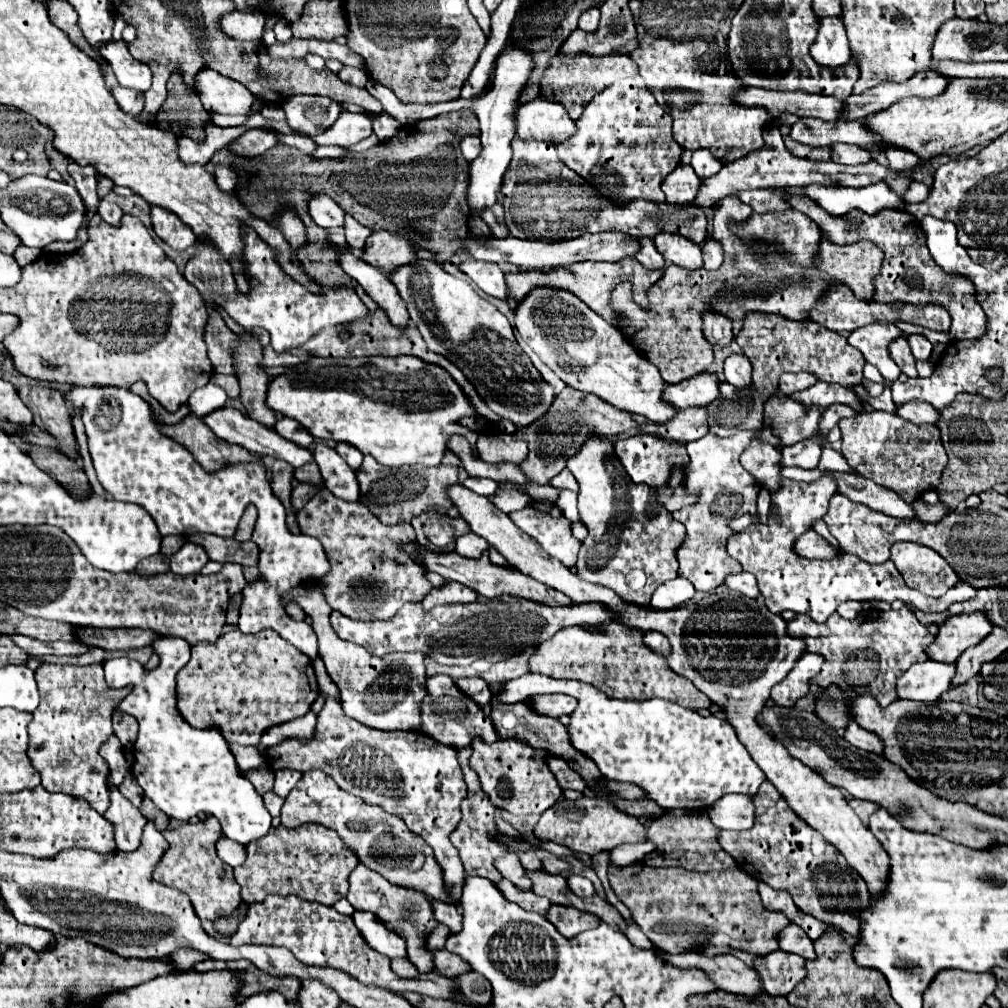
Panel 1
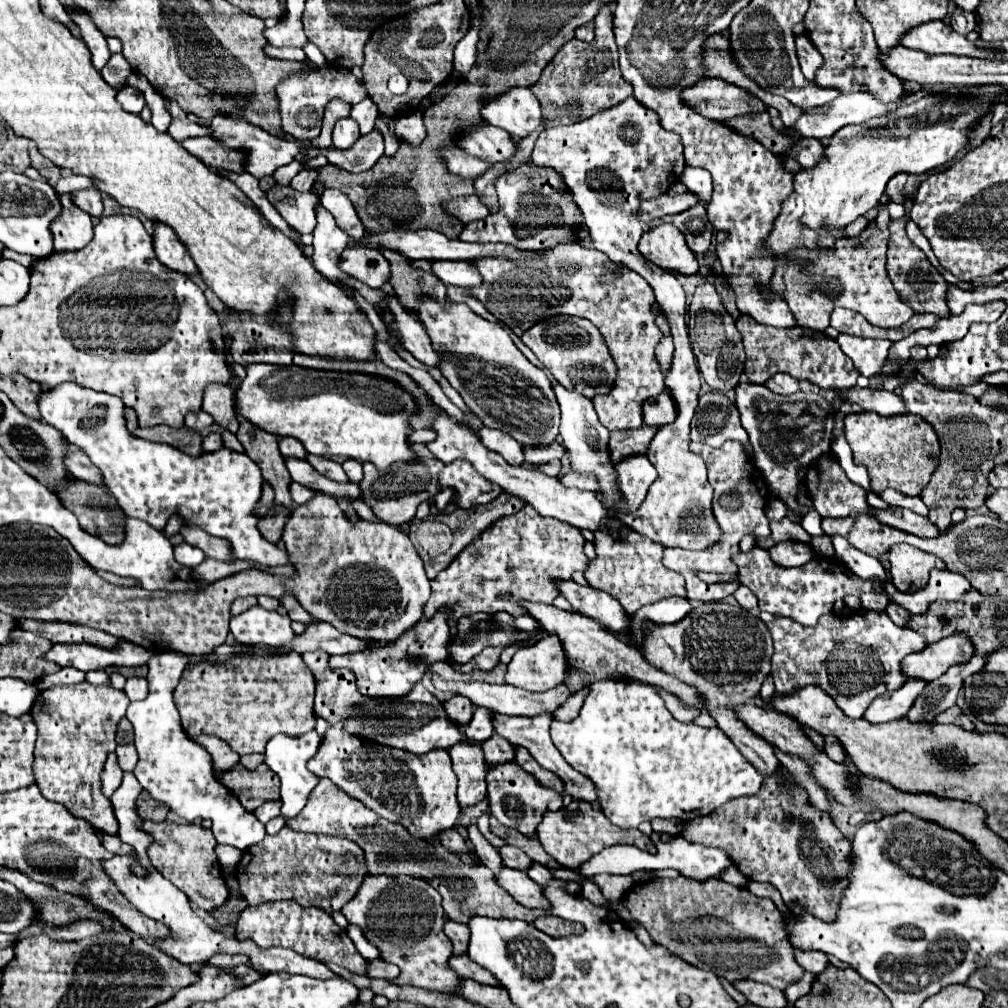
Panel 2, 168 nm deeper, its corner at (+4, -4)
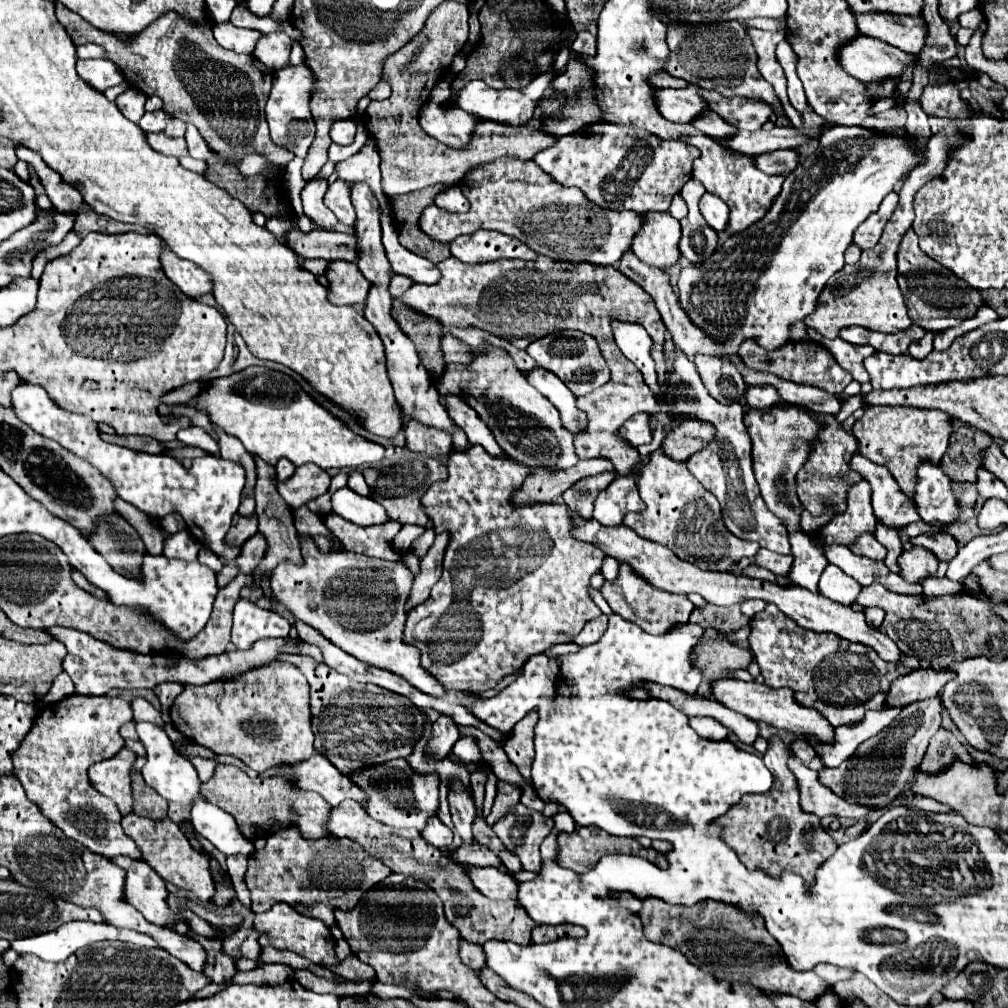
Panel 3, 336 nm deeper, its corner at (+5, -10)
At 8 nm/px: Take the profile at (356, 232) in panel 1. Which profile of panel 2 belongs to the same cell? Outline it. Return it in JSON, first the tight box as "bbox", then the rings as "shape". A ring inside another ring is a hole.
{"bbox":[319,189,365,239],"shape":[[[325,189],[323,195],[319,197],[321,205],[335,217],[337,225],[353,239],[359,239],[365,235],[365,229],[363,229],[363,223],[353,207],[353,203],[349,201],[349,197],[339,191],[339,189]]]}

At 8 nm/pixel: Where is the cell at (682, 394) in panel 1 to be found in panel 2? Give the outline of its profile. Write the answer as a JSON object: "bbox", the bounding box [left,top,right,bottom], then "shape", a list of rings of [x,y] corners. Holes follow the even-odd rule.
{"bbox":[643,391,677,427],"shape":[[[663,391],[659,397],[651,397],[643,403],[643,423],[651,427],[663,427],[667,423],[673,423],[677,417],[675,403],[669,395],[669,391]]]}

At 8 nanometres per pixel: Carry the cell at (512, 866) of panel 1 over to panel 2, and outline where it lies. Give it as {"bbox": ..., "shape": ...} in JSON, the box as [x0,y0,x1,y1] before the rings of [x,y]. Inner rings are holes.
{"bbox":[467,821,503,873],"shape":[[[471,821],[471,825],[467,827],[467,833],[469,833],[469,841],[473,843],[473,851],[477,853],[477,857],[481,859],[481,863],[487,869],[491,869],[493,873],[499,873],[499,869],[503,869],[503,861],[497,855],[497,849],[479,833],[475,821]]]}

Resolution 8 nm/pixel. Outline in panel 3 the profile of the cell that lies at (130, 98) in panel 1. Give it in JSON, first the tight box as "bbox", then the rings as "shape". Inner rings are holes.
{"bbox":[116,89,146,123],"shape":[[[128,89],[116,99],[118,109],[134,123],[138,123],[140,117],[144,115],[144,103],[146,103],[146,95],[142,95],[142,91],[138,89]]]}

